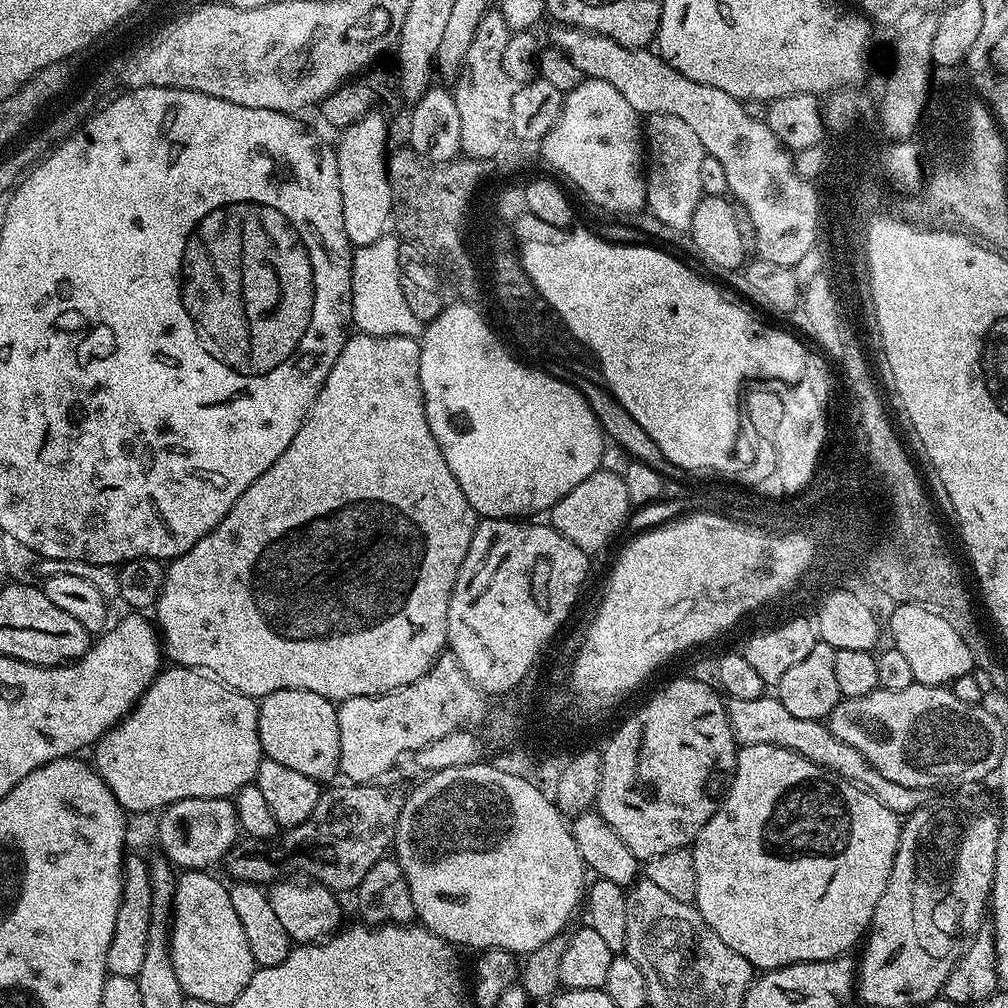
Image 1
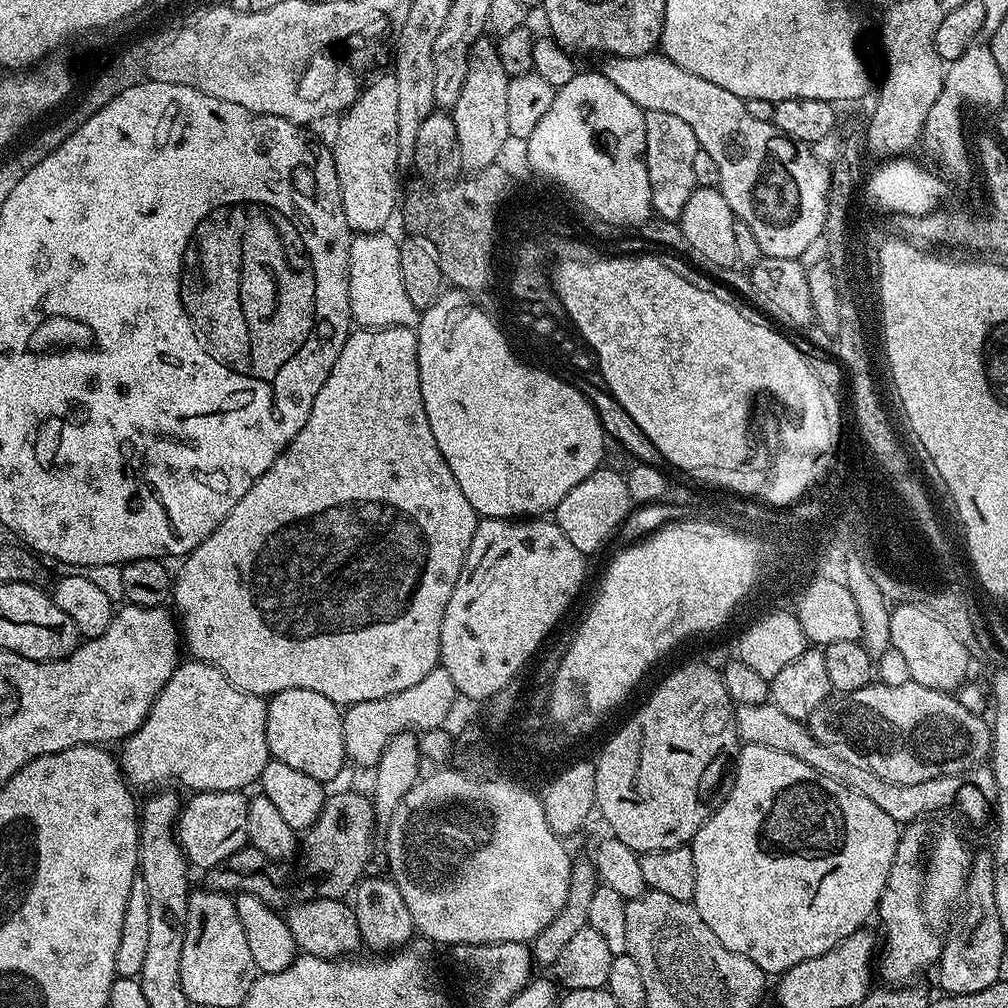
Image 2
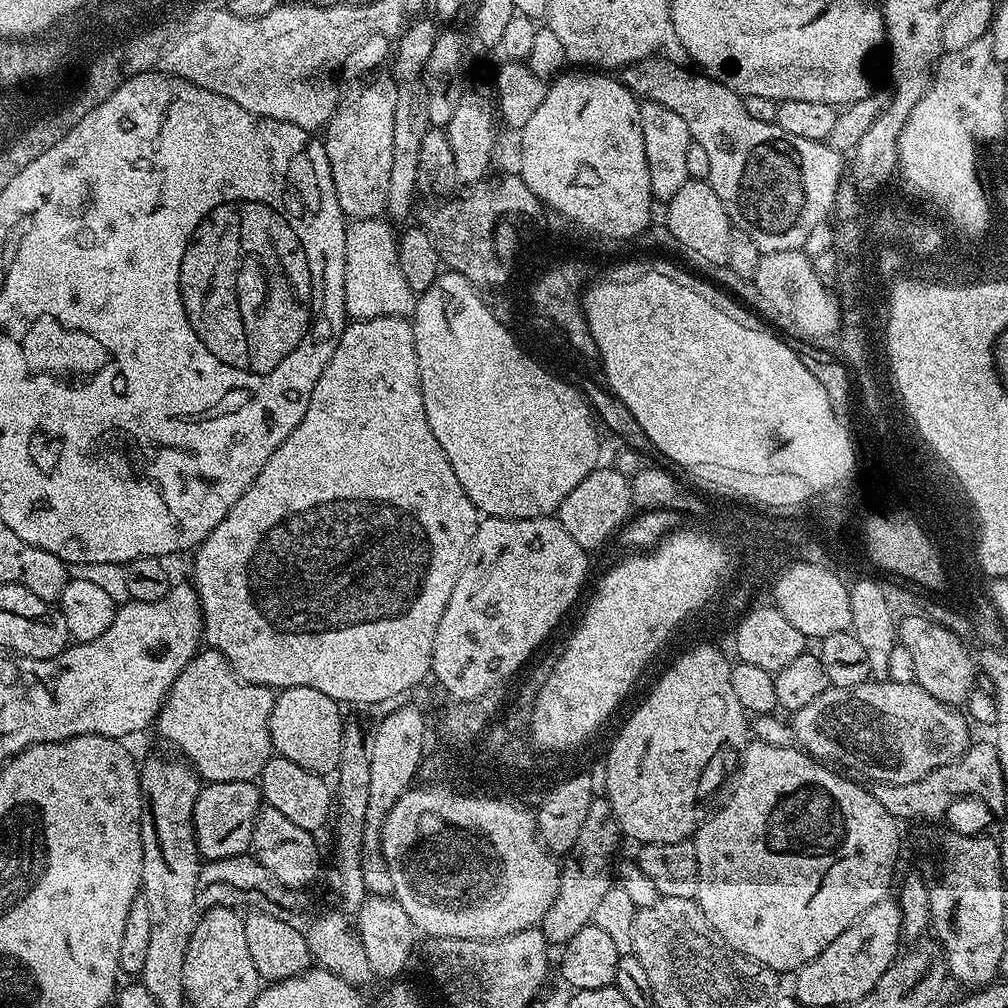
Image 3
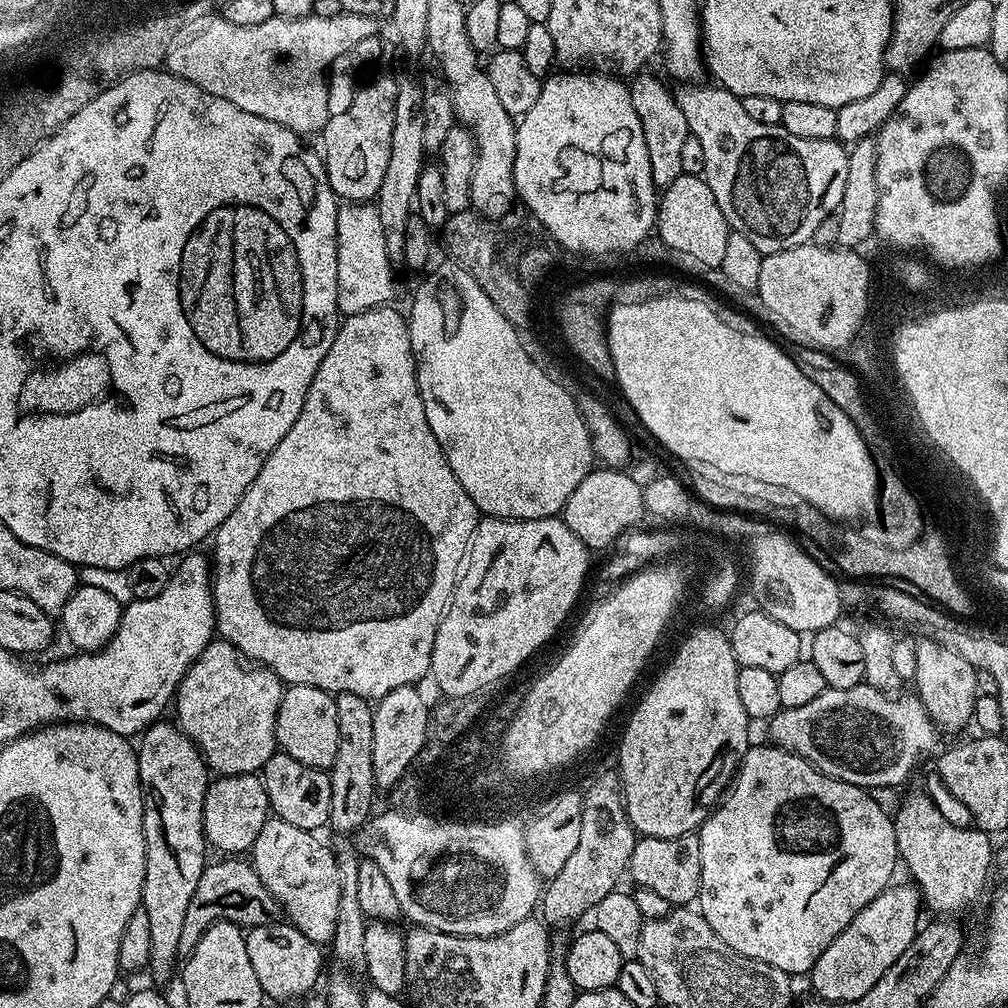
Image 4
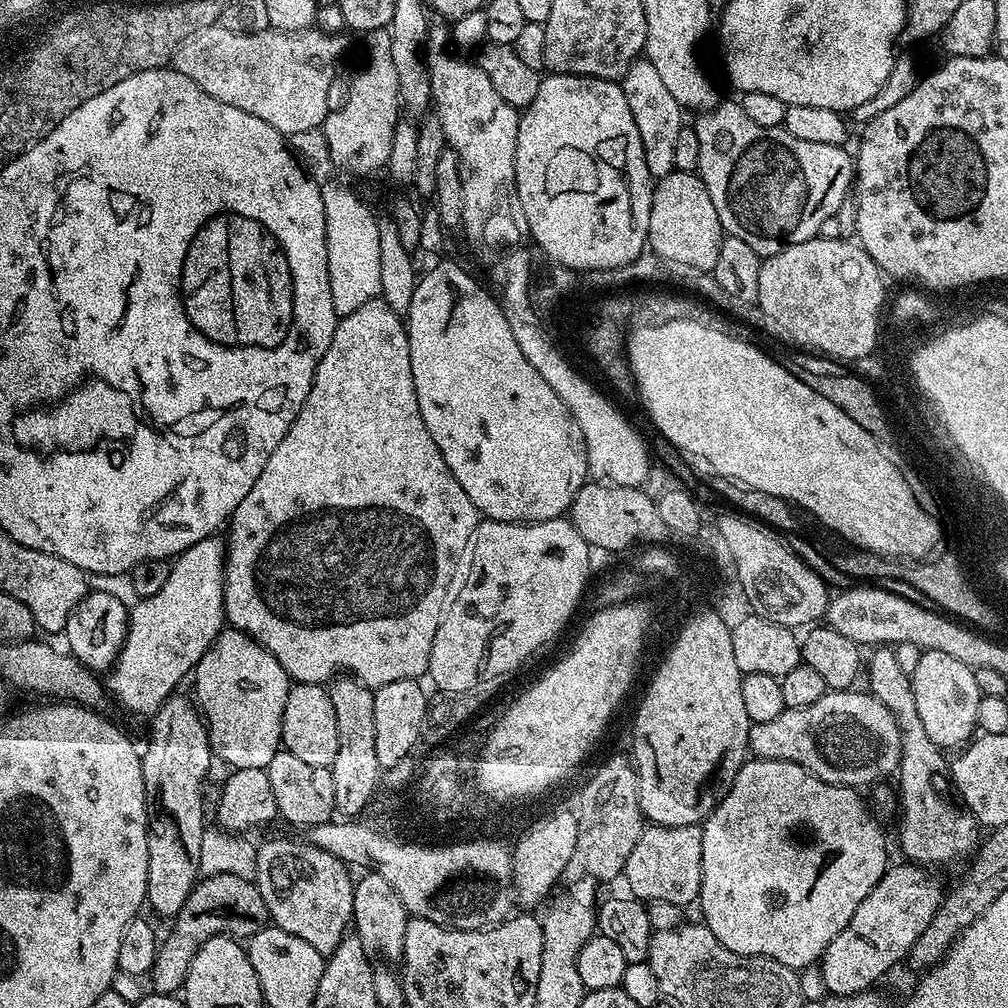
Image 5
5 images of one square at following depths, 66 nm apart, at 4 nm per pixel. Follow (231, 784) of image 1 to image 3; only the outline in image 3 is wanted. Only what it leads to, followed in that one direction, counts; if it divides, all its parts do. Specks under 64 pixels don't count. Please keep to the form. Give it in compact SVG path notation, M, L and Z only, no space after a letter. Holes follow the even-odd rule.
M205 647L184 667L182 674L178 674L174 686L160 707L154 728L155 731L160 731L162 739L169 740L181 752L177 753L191 765L201 781L209 784L255 781L266 766L268 757L274 752L270 738L270 714L275 701L273 689L264 684L248 684L241 680L221 652Z

